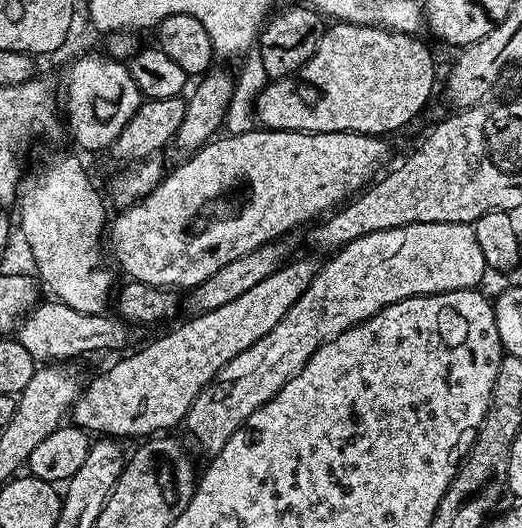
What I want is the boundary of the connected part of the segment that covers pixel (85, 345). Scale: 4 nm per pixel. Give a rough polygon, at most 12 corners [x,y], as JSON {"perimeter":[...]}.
{"perimeter":[[43,300],[18,326],[37,363],[124,349],[129,322]]}

